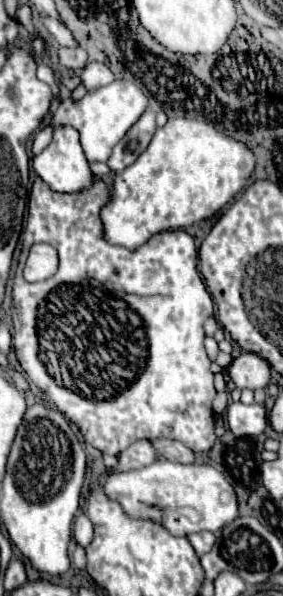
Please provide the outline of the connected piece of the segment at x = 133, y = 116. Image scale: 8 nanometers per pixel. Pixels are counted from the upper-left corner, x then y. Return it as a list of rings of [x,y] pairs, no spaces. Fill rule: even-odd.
[[[116,79],[110,85],[94,91],[94,93],[86,93],[78,103],[72,103],[70,97],[62,99],[60,107],[54,113],[52,125],[42,129],[34,137],[32,153],[38,155],[50,143],[52,129],[56,125],[72,125],[80,131],[80,143],[82,143],[82,149],[86,153],[86,159],[90,163],[108,161],[114,143],[118,143],[118,139],[122,139],[122,135],[126,135],[126,131],[142,117],[146,107],[148,107],[148,97],[142,93],[142,89],[138,85],[134,85],[132,81],[126,81],[126,79]]]

